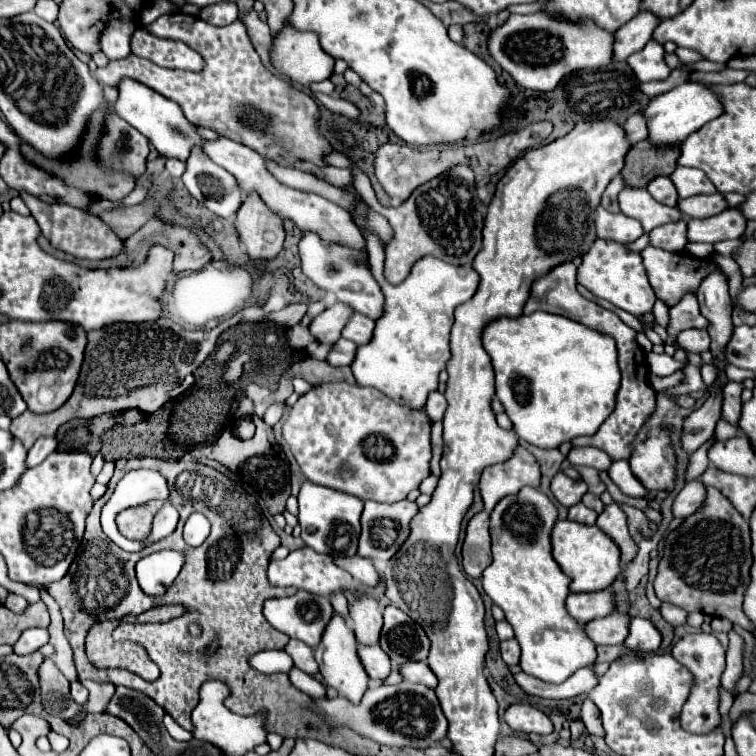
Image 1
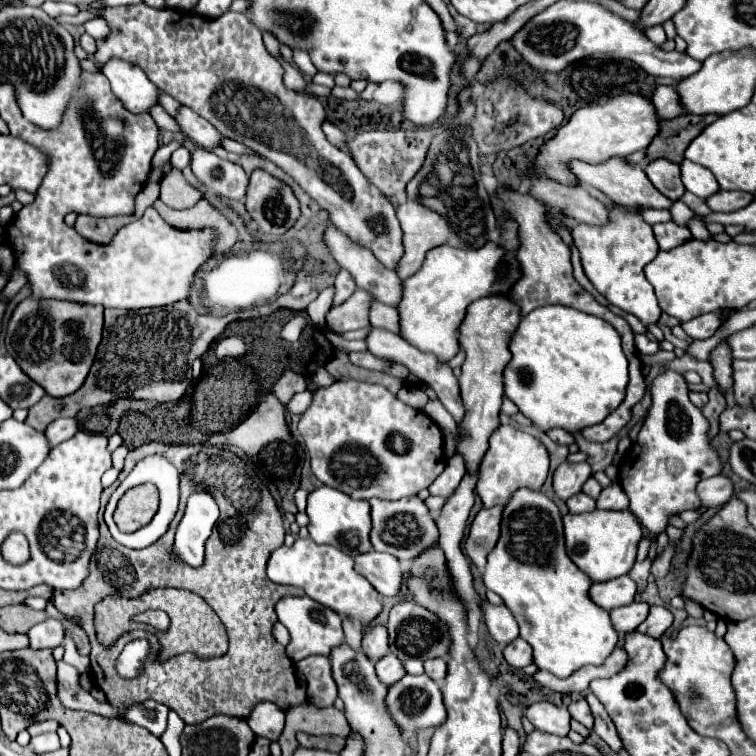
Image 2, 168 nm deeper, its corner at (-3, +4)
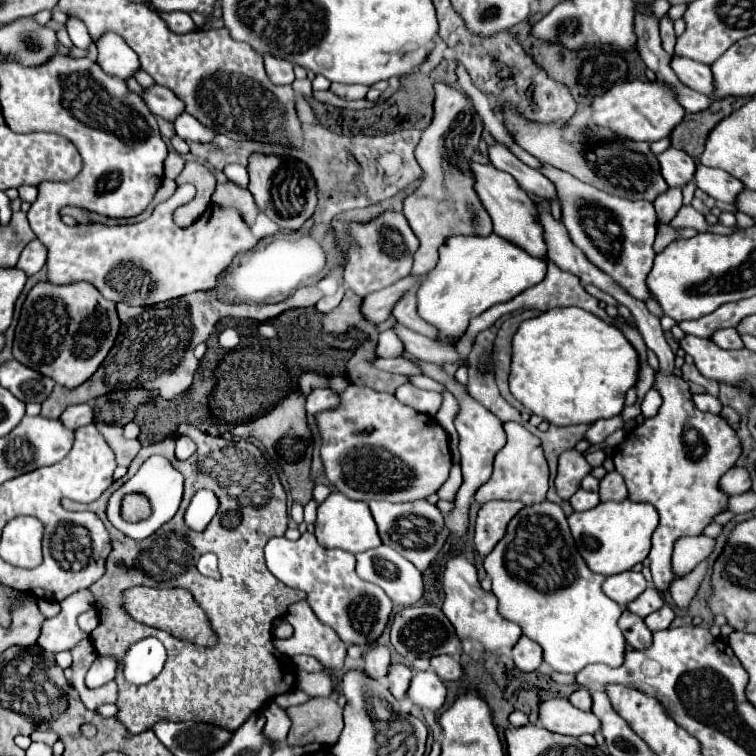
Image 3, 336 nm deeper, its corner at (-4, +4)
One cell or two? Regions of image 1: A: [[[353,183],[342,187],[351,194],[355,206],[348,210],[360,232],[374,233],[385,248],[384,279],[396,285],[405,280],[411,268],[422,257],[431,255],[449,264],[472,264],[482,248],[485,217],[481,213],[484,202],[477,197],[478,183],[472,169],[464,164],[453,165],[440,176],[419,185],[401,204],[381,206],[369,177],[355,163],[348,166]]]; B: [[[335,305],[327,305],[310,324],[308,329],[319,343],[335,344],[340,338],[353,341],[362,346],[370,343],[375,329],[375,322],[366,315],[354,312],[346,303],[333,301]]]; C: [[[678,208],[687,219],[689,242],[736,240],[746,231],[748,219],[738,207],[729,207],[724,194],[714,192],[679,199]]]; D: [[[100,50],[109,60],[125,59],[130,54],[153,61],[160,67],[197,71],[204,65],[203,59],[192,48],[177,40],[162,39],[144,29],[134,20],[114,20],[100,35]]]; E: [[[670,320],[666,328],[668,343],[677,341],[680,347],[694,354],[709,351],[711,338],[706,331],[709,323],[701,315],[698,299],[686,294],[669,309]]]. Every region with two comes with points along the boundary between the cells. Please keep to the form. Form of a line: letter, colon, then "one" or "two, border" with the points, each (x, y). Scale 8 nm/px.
A: two, border (352, 184), (360, 196), (376, 212), (379, 212), (390, 225), (393, 235), (384, 247)
B: two, border (353, 311), (341, 330), (342, 337)
C: two, border (729, 207), (712, 216), (703, 218), (689, 217), (687, 219)
D: two, border (139, 25), (129, 40), (132, 53)
E: two, border (705, 329), (685, 328), (676, 336), (676, 340)

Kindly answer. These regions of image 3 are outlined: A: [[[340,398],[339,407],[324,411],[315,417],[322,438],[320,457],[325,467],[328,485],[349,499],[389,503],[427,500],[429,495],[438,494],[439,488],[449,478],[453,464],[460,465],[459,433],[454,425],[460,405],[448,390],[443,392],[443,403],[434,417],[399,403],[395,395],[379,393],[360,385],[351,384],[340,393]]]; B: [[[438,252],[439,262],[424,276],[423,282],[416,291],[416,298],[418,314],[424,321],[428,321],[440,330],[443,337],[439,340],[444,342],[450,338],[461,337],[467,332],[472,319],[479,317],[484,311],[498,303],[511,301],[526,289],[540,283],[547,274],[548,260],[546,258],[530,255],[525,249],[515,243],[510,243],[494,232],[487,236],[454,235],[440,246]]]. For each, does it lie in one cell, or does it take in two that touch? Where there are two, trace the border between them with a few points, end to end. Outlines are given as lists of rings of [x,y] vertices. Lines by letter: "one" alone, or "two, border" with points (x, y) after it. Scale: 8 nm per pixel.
A: two, border (434, 417), (446, 433), (448, 450), (454, 463)
B: one

